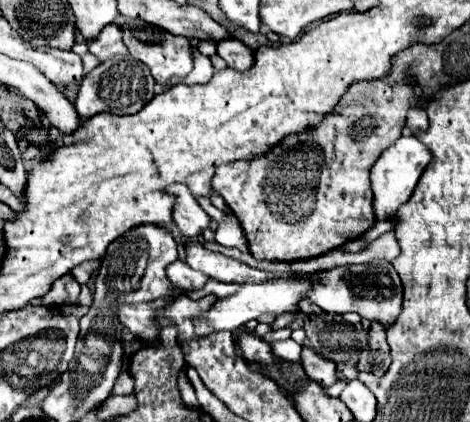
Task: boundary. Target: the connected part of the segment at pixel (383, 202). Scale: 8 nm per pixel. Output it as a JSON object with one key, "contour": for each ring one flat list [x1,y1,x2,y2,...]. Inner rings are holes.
{"contour":[[401,136,391,148,387,148,377,164,371,168,371,188,373,188,373,210,375,210,375,218,377,220,393,220,395,212,399,210,401,204,405,204,411,194,413,188,419,180,419,176,423,174,423,168,431,162,431,152,427,152,427,148,415,140,413,136]]}

